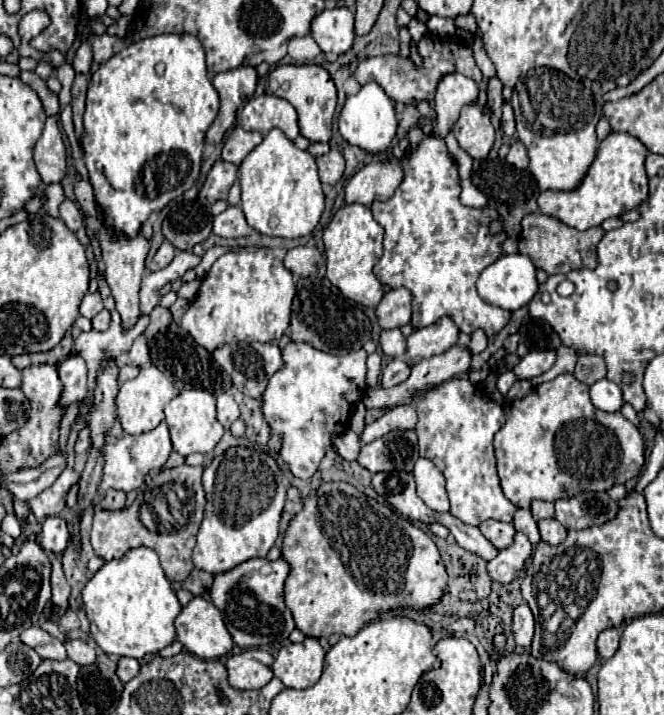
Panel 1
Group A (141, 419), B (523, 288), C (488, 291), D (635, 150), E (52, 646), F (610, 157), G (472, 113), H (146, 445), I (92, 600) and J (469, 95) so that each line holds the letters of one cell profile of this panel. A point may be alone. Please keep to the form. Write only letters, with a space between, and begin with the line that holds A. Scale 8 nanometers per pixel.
A
B C
D F
E
G
H
I
J

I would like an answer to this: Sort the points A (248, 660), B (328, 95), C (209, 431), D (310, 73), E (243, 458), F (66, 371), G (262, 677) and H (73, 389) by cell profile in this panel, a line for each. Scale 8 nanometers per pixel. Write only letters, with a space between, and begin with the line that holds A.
A G
B D
C
E
F H

